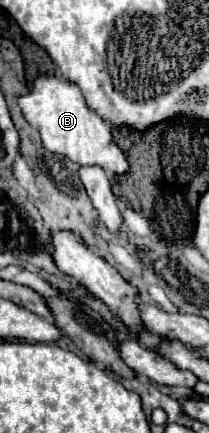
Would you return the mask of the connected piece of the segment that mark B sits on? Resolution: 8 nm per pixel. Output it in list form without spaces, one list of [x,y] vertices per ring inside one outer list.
[[[39,76],[29,94],[19,98],[19,108],[27,124],[39,130],[41,142],[49,152],[61,154],[79,166],[101,166],[115,176],[123,176],[129,170],[123,152],[113,142],[111,126],[93,114],[87,108],[81,90],[61,76]]]

